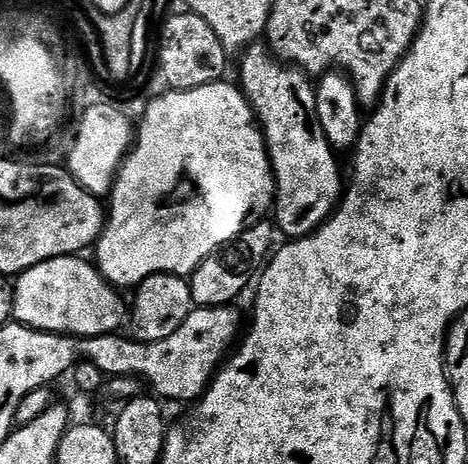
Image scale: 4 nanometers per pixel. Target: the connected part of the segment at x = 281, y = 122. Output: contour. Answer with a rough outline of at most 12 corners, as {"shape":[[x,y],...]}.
{"shape":[[260,43],[238,85],[262,130],[276,225],[295,239],[334,150],[307,76]]}

